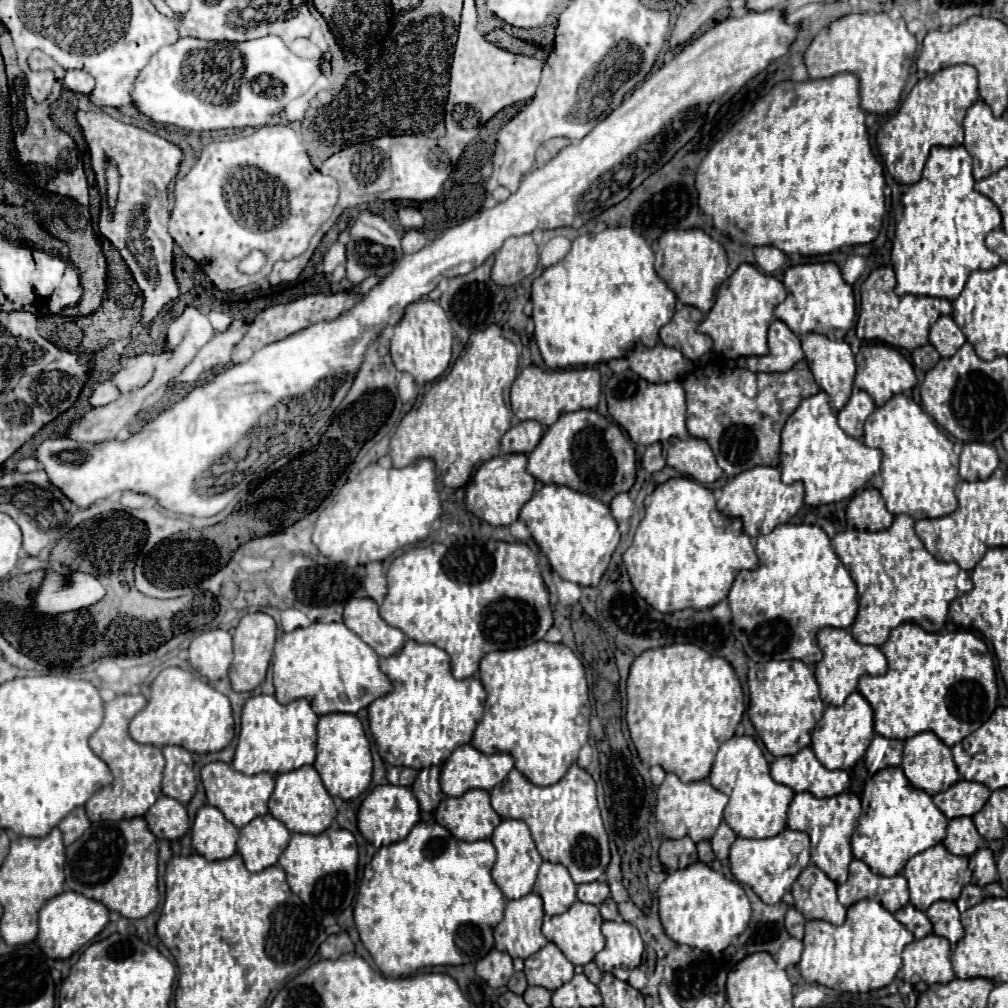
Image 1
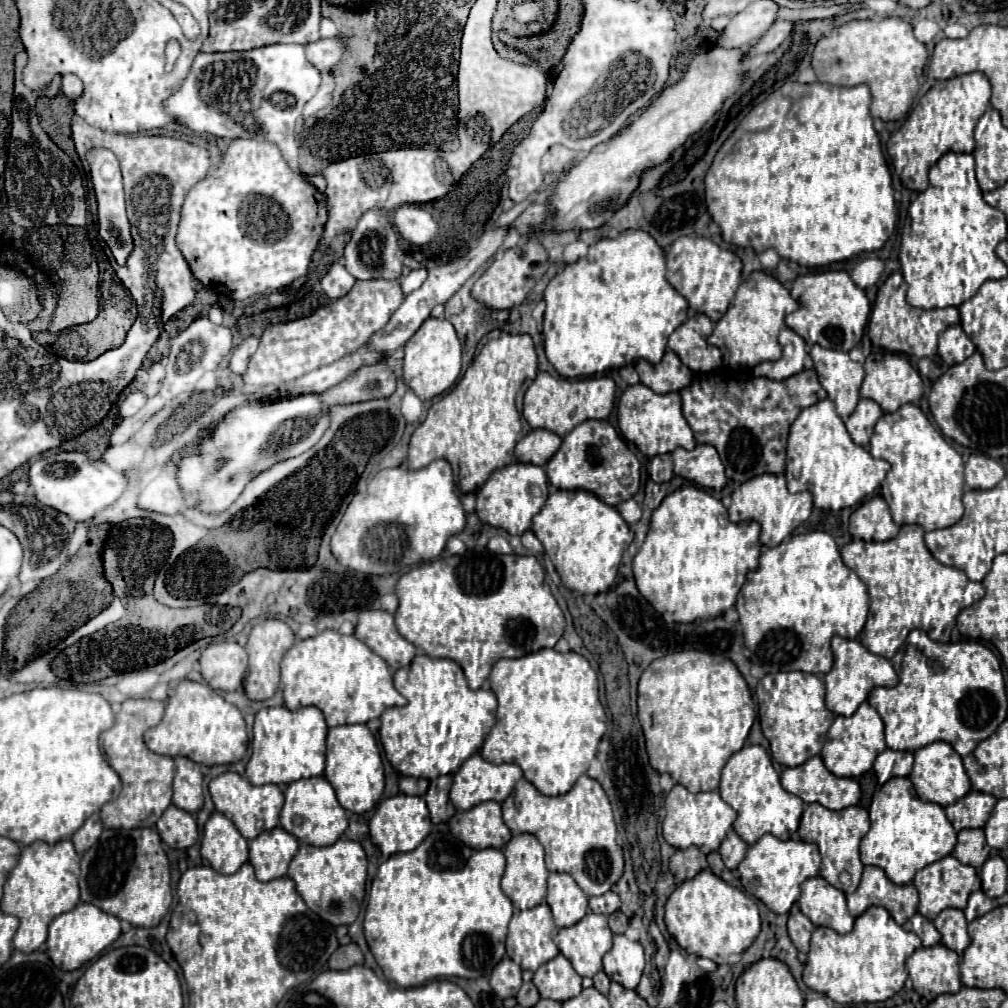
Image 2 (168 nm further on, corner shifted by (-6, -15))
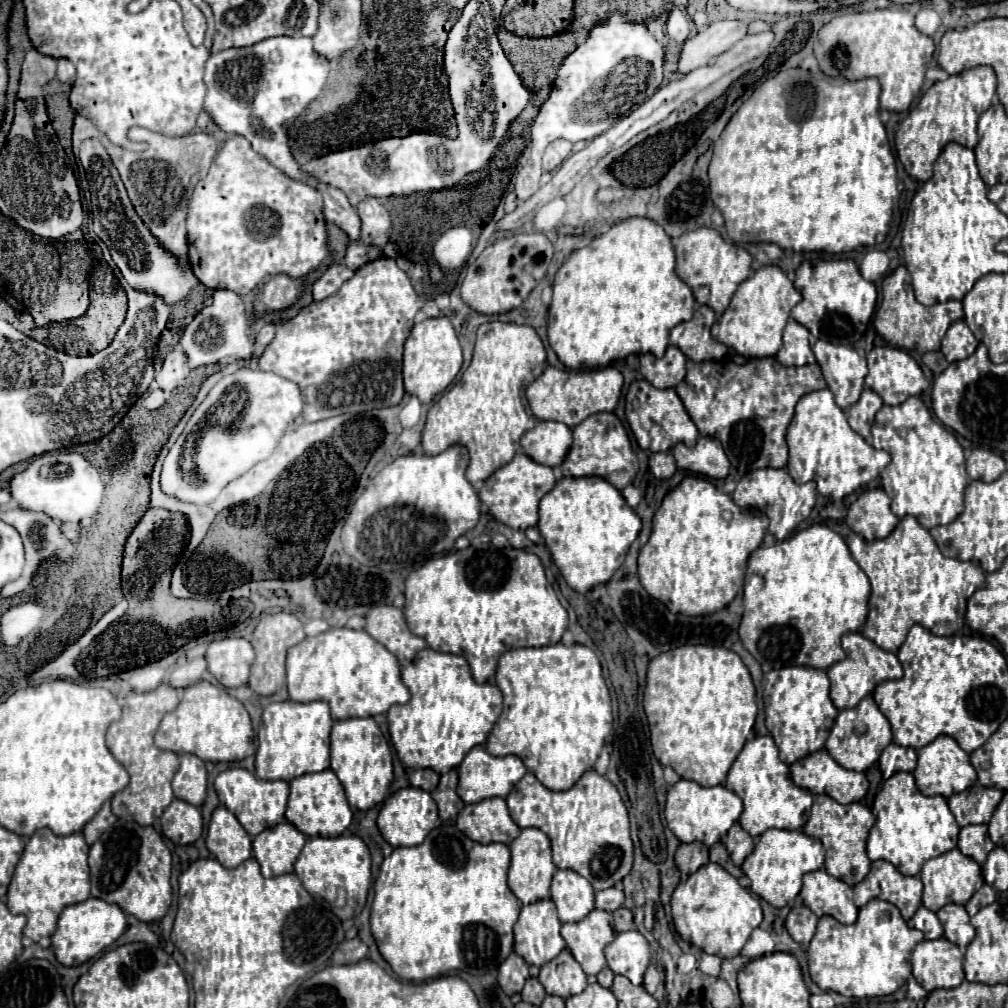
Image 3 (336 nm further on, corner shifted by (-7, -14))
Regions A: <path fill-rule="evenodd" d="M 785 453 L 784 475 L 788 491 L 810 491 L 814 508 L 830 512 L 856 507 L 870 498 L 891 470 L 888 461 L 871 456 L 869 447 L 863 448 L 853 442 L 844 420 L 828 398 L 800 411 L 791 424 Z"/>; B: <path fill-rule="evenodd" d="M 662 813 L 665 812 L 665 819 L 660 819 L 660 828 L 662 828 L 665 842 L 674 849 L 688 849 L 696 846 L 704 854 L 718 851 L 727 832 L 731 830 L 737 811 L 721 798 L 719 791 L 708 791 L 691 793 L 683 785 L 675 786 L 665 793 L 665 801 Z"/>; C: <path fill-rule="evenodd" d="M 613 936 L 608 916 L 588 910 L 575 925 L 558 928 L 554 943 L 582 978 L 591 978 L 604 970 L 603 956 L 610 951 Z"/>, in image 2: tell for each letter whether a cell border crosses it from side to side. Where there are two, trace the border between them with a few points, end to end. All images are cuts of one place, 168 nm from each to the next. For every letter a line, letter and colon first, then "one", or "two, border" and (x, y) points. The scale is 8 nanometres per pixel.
A: one
B: one
C: one

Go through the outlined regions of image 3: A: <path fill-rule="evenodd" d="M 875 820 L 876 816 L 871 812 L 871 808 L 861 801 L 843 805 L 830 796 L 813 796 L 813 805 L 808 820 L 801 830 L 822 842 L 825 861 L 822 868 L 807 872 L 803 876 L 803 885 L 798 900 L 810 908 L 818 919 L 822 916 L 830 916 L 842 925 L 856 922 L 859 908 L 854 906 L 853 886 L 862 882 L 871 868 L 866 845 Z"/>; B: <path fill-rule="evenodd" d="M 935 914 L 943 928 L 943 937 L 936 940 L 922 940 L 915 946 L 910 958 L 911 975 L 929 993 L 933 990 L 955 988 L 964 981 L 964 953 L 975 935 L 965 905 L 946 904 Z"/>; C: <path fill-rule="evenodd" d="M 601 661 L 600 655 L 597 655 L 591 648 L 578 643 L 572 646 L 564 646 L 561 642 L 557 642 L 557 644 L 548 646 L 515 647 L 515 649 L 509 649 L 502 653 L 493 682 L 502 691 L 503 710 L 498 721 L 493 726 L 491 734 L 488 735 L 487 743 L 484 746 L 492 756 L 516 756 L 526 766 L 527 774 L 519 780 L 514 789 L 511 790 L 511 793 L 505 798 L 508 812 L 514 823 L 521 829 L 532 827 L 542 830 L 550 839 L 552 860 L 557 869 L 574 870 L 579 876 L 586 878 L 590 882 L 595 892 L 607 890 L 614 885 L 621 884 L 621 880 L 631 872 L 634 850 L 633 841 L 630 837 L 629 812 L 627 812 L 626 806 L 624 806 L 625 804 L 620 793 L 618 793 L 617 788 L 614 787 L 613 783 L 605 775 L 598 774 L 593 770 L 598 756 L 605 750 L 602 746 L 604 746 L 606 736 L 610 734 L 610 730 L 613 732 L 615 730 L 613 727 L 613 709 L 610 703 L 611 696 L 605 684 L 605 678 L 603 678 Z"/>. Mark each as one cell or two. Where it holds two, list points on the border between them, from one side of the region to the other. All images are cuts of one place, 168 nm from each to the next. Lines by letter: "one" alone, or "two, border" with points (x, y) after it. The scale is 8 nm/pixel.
A: two, border (823, 866), (831, 875), (838, 877), (852, 887)
B: two, border (942, 937), (954, 943), (963, 953)
C: two, border (592, 769), (588, 769), (571, 787), (559, 791), (549, 789), (527, 771)

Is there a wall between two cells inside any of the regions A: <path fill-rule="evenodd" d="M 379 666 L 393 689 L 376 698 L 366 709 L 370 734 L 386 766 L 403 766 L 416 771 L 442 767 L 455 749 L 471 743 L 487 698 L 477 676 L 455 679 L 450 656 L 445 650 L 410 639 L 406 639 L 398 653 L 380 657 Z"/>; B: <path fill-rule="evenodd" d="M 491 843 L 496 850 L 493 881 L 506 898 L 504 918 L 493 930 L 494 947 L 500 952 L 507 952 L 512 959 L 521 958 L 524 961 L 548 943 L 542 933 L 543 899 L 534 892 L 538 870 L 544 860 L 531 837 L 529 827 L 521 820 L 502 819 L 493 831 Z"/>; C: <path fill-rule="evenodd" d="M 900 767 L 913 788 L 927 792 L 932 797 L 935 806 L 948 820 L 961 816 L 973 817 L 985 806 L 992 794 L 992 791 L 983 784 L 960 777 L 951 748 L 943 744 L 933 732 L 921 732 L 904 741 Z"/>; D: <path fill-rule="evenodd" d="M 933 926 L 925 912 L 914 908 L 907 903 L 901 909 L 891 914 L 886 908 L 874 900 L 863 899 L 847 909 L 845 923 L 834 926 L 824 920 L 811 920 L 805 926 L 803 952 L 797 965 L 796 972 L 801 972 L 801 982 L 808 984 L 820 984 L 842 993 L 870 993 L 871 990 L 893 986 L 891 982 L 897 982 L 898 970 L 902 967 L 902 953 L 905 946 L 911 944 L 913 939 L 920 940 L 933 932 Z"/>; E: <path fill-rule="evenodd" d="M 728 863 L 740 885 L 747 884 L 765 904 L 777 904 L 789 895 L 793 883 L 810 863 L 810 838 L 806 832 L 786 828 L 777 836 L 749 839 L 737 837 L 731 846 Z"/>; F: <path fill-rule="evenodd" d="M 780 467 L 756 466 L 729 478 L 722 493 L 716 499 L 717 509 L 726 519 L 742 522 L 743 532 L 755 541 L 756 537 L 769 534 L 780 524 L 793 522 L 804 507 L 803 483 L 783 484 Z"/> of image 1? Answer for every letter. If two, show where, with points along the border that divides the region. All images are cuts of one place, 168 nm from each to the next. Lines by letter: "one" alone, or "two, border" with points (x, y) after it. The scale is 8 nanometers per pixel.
A: one
B: two, border (533, 891), (531, 890), (517, 899), (506, 901)
C: two, border (960, 777), (949, 787), (931, 796)
D: two, border (894, 915), (904, 927), (914, 938)
E: one
F: one

